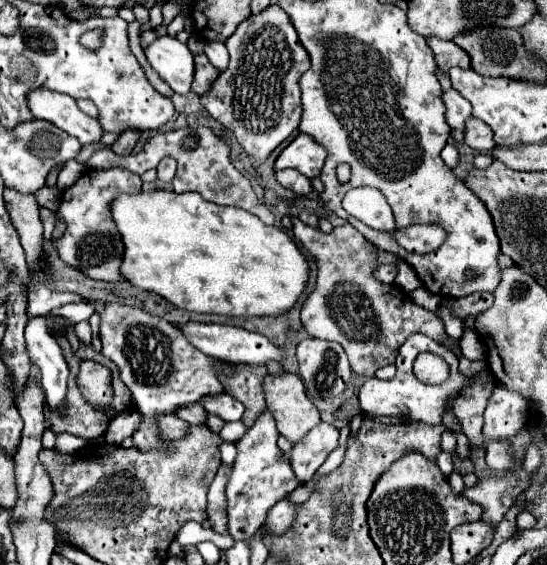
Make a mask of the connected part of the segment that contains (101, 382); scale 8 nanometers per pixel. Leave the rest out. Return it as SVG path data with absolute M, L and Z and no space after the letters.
M81 361L77 383L91 405L105 407L111 403L111 379L107 367L95 361Z

